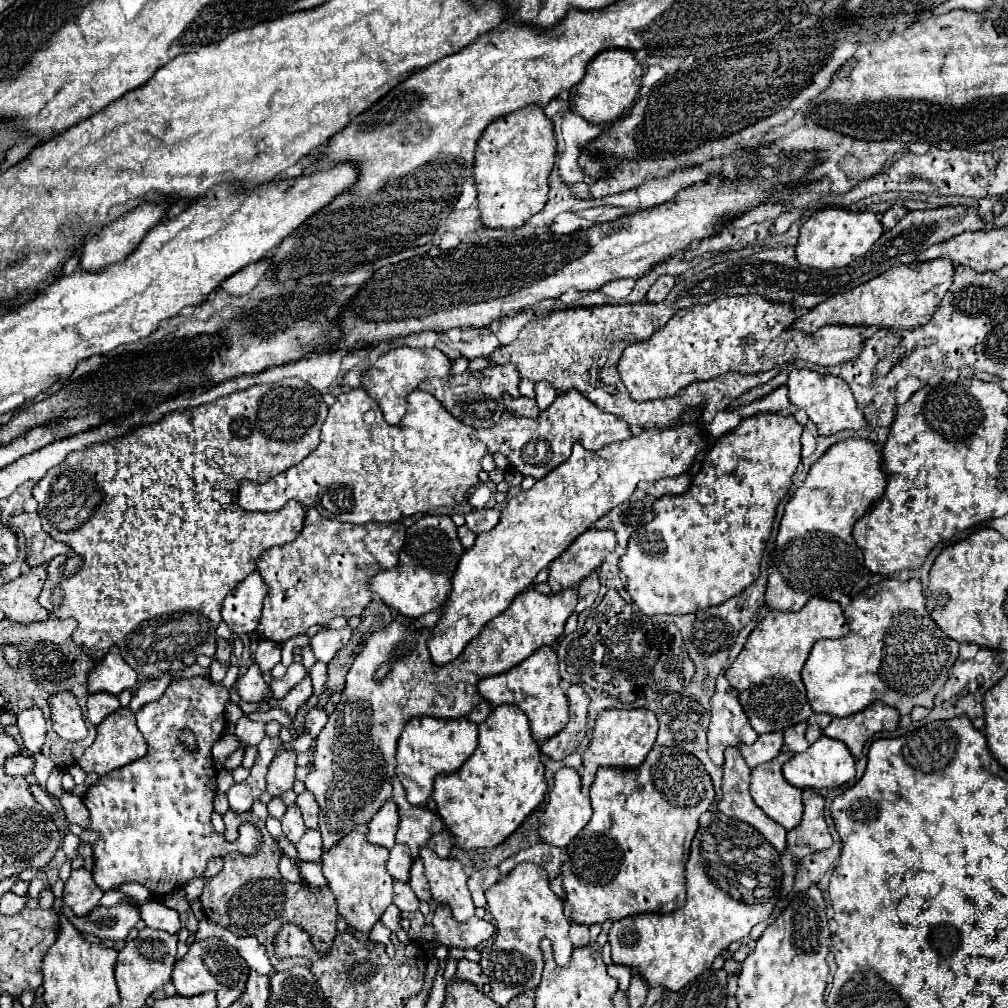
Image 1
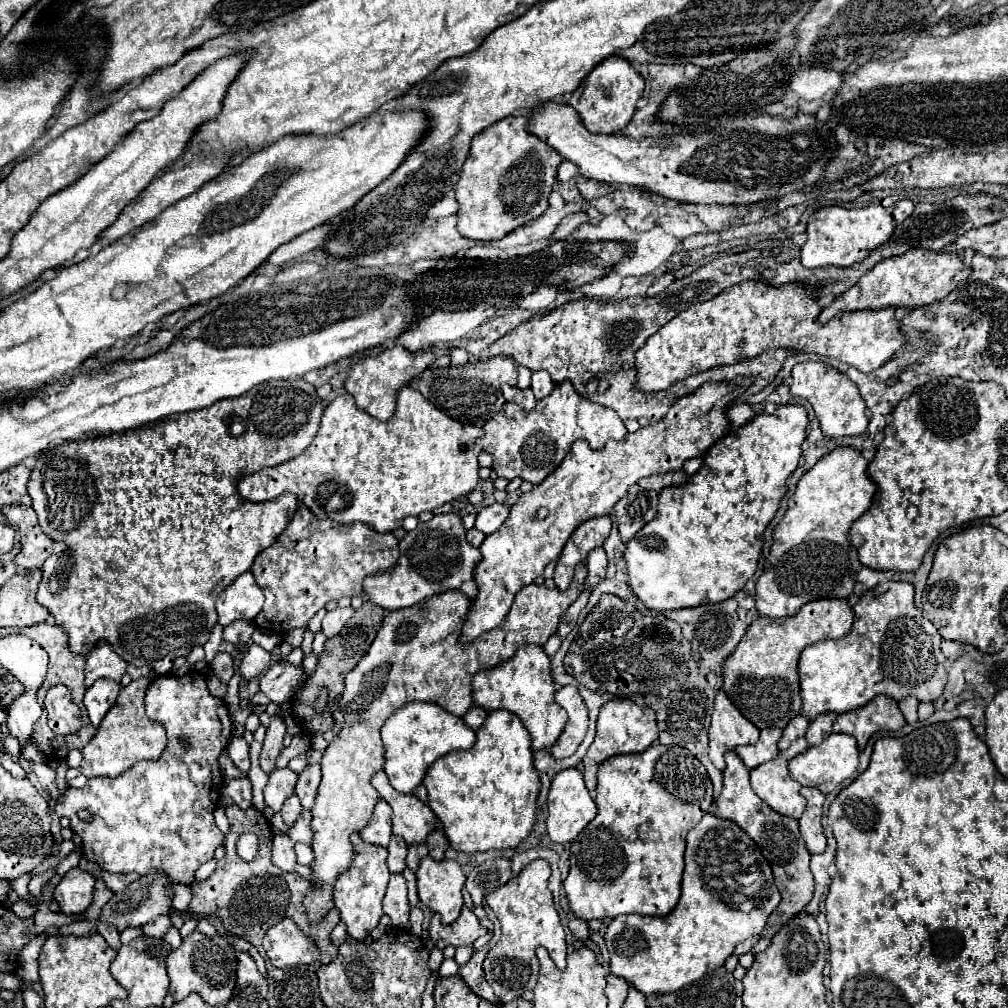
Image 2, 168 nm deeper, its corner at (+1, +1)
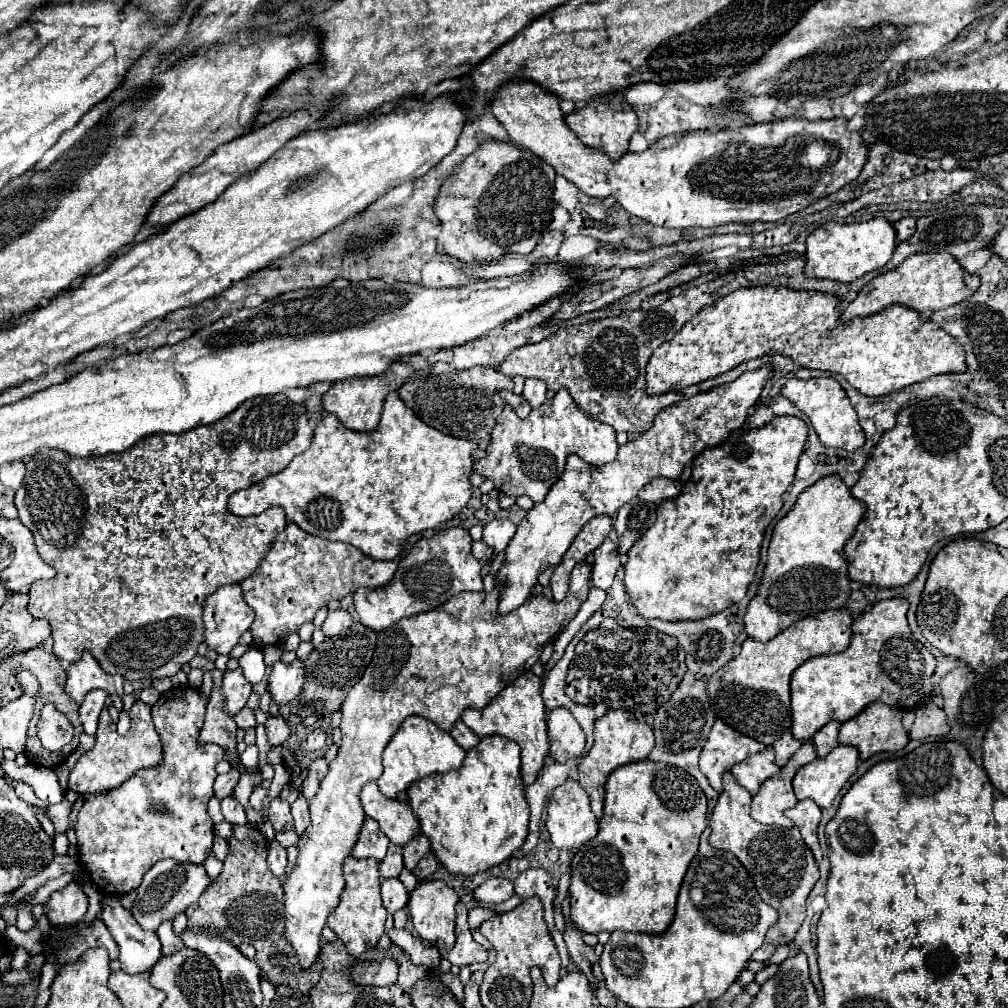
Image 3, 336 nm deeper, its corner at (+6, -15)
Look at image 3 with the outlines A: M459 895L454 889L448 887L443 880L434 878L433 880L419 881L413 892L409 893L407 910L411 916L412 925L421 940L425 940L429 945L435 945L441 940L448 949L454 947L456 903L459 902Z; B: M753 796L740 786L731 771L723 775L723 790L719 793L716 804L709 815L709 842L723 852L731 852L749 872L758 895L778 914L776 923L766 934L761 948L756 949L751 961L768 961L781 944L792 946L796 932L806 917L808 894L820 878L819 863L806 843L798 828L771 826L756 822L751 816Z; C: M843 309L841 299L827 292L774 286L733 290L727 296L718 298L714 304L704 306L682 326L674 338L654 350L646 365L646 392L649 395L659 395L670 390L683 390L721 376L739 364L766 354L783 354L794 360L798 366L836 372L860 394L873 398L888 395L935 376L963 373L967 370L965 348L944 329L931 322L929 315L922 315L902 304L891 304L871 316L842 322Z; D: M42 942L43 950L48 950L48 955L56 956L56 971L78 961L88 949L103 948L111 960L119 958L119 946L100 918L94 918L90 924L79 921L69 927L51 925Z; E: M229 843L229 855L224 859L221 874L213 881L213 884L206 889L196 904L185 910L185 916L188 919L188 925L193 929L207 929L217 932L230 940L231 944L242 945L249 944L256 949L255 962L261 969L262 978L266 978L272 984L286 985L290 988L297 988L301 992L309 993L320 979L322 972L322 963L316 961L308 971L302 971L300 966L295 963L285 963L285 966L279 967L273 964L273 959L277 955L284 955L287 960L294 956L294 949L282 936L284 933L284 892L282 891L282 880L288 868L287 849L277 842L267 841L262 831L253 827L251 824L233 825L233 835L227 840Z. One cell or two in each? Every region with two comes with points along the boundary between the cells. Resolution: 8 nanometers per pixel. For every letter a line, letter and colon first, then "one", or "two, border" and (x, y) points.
A: one
B: one
C: one
D: one
E: two, border (269, 841), (266, 845), (267, 865), (280, 879)

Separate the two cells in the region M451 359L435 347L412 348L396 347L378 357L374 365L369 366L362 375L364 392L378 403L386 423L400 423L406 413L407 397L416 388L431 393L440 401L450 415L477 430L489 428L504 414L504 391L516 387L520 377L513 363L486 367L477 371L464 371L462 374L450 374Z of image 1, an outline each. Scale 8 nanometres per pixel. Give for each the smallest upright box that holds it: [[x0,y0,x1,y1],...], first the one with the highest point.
[[362,347,451,423],[418,363,521,430]]

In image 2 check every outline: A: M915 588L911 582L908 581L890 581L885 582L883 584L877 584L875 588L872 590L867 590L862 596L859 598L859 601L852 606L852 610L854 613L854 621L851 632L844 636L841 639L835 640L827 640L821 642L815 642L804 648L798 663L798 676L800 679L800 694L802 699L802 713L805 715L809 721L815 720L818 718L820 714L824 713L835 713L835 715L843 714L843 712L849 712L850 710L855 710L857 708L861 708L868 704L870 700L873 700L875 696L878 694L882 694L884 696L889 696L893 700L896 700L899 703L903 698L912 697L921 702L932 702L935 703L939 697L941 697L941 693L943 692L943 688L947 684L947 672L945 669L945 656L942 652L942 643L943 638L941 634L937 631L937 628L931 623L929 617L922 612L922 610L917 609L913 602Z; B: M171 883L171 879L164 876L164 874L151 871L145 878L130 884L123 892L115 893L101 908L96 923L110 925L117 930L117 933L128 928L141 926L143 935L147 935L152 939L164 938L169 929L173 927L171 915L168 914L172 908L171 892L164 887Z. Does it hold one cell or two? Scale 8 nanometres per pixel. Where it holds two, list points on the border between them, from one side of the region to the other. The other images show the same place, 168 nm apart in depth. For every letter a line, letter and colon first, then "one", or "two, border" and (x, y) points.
A: one
B: two, border (168, 914), (159, 914), (142, 927)

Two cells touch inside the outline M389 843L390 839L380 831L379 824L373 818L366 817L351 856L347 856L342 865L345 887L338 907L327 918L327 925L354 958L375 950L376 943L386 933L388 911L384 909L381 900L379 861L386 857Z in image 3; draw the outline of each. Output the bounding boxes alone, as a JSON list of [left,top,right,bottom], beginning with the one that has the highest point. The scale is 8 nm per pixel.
[[351,817,390,861],[327,856,388,958]]

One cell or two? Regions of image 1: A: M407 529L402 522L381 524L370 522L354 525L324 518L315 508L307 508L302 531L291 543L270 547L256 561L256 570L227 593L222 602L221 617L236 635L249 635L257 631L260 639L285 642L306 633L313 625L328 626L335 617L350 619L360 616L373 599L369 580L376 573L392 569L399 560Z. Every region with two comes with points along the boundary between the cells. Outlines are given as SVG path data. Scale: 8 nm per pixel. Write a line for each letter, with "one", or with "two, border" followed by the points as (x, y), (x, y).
A: two, border (257, 571), (266, 585), (266, 595), (262, 601), (262, 609), (255, 630)

